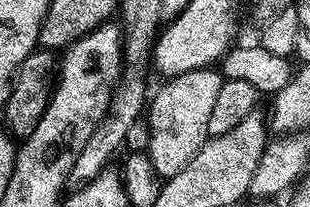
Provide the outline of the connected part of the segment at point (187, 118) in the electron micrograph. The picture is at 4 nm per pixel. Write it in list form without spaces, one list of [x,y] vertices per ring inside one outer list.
[[[207,67],[193,69],[187,73],[175,73],[158,89],[158,94],[153,94],[148,105],[148,120],[151,129],[151,141],[148,155],[152,165],[156,167],[159,177],[165,179],[184,171],[188,163],[204,147],[208,140],[208,118],[212,115],[212,107],[216,104],[216,94],[220,91],[224,78],[217,68]]]

